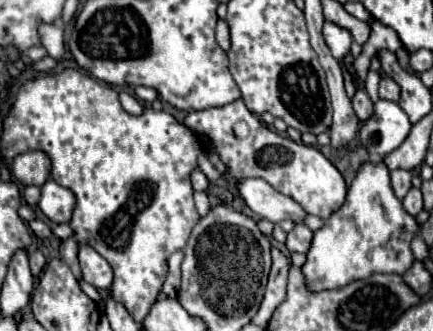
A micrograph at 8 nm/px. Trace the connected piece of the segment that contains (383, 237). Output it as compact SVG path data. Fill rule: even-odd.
M365 163L353 179L343 207L313 235L307 261L301 267L305 287L313 293L331 291L341 289L351 281L367 279L373 273L401 273L409 269L413 261L409 241L415 229L415 219L401 207L401 201L389 187L389 169L383 163ZM391 259L403 261L399 263L401 267L389 267Z

